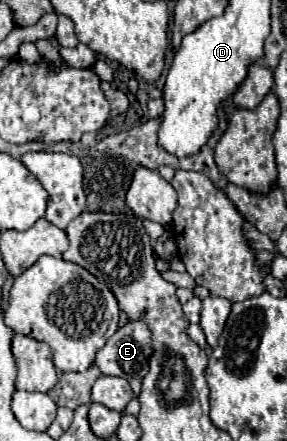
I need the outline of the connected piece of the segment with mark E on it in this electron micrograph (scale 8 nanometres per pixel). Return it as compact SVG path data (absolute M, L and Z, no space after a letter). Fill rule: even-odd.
M144 317L128 319L126 325L106 341L96 353L96 365L104 375L116 375L124 379L142 381L148 373L148 361L152 357L152 331Z

